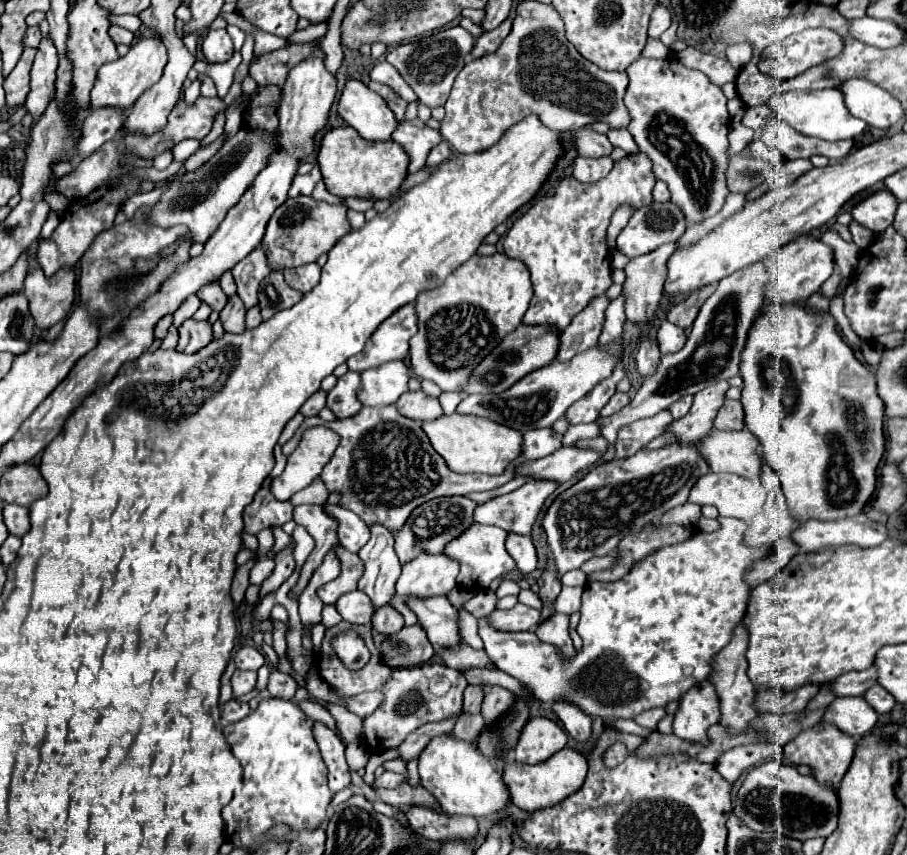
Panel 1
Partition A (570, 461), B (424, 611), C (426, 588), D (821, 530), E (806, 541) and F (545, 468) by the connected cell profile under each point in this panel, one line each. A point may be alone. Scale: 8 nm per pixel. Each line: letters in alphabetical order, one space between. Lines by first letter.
A F
B
C
D E

